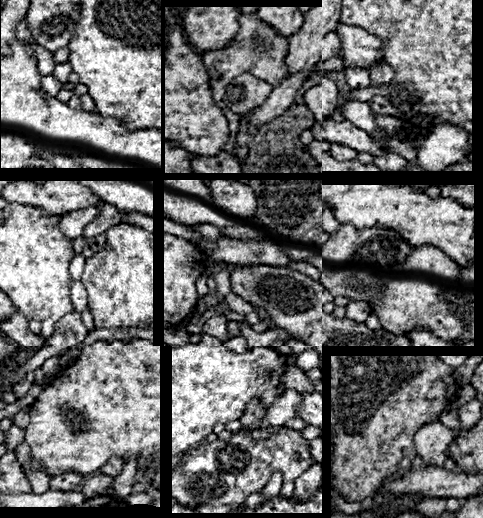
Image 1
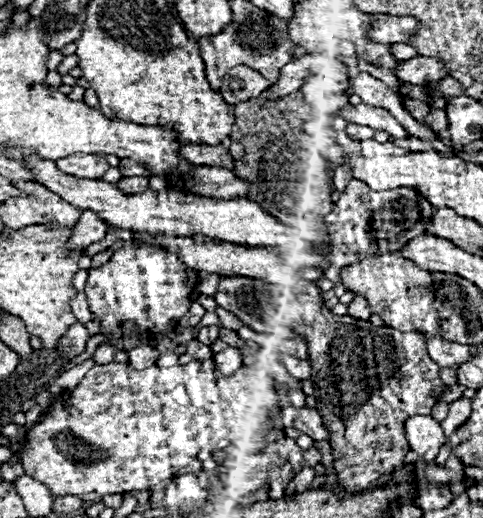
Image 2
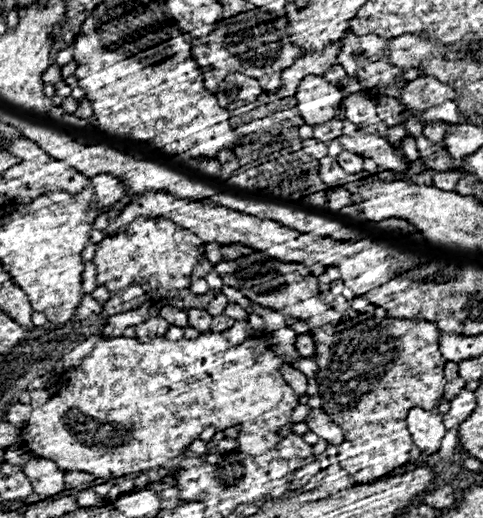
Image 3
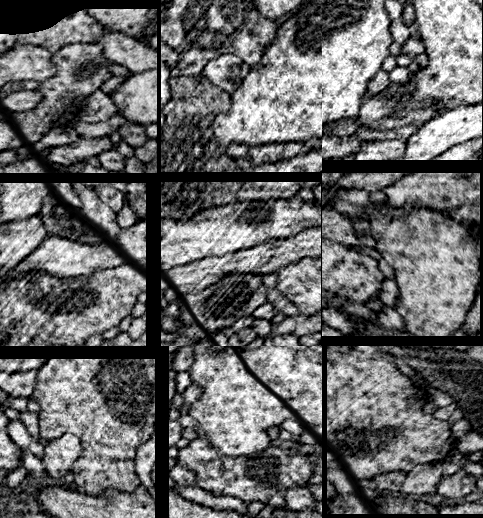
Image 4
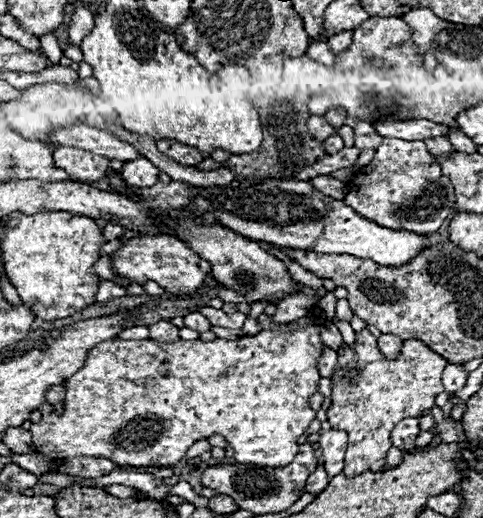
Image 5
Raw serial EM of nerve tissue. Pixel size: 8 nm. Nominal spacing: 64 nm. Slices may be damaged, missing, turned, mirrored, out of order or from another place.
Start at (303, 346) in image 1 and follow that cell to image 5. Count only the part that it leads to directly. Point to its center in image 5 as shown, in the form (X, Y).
(329, 362)

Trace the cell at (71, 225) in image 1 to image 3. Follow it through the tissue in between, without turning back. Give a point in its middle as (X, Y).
(108, 190)

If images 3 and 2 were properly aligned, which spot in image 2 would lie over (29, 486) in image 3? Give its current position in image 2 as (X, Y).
(24, 505)

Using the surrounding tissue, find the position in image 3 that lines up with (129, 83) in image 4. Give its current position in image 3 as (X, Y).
(329, 82)

